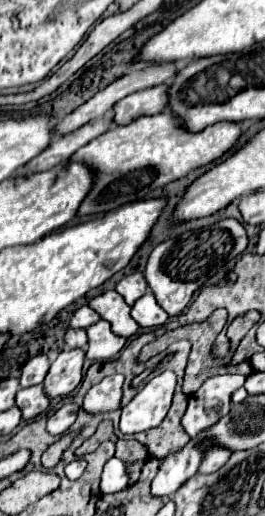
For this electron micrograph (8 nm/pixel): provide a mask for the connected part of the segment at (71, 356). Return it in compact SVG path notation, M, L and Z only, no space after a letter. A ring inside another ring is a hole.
M82 349L62 351L58 359L52 363L42 383L46 389L46 395L50 399L56 399L56 397L66 397L68 393L72 393L82 379L82 363L84 363Z

